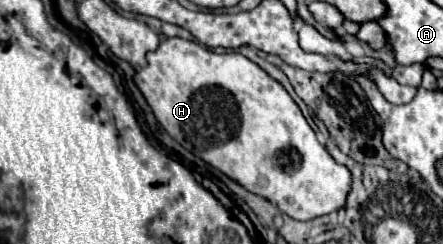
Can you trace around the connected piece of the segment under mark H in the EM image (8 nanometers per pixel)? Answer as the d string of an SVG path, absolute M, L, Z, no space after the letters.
M166 38L164 42L160 42L158 50L150 52L146 58L148 66L138 70L134 80L150 108L154 106L156 120L180 146L184 146L210 166L218 168L252 194L274 202L284 214L294 220L312 220L344 208L346 196L350 192L348 168L338 164L328 154L292 96L258 64L238 52L216 54L200 46L198 42L182 38Z

